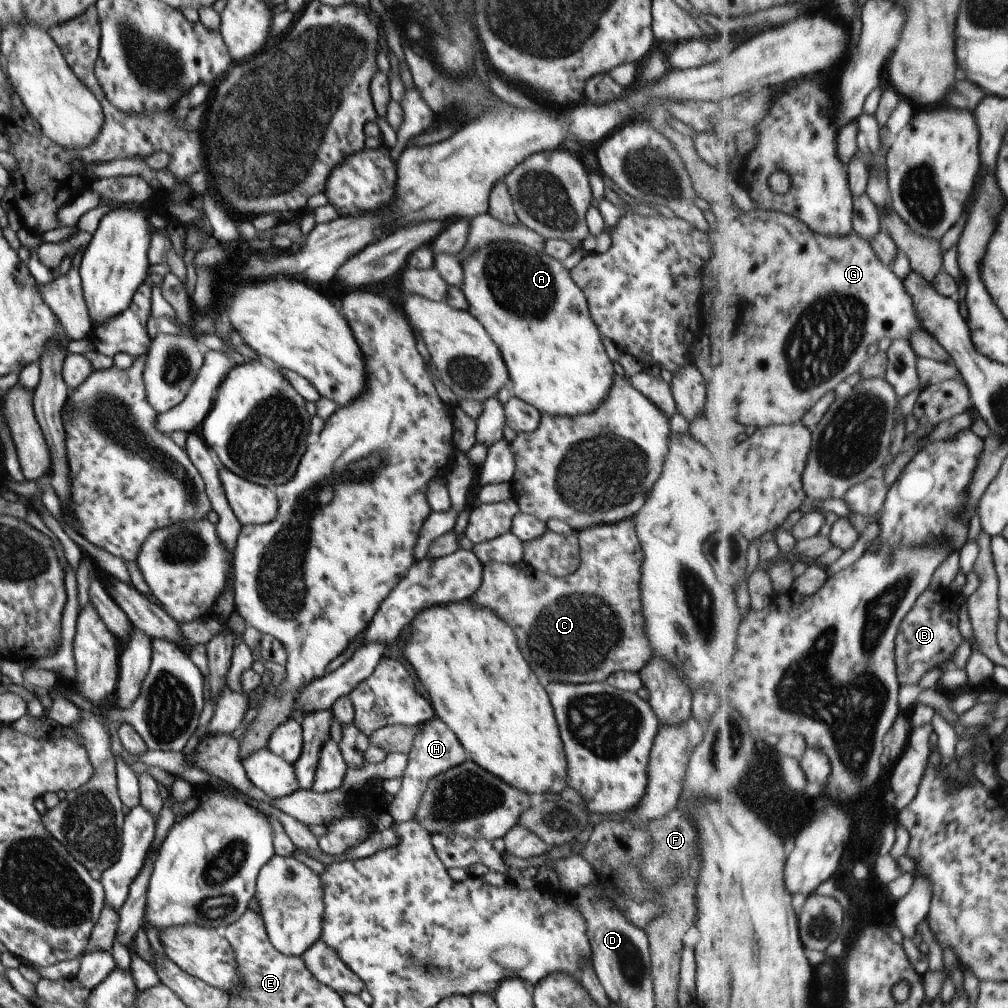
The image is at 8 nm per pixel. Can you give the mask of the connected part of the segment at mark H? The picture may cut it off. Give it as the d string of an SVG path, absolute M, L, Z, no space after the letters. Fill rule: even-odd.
M435 717L423 725L419 729L417 737L414 738L412 750L408 755L408 764L401 780L400 790L388 808L393 820L414 820L418 806L422 802L422 794L426 792L430 779L442 774L442 772L446 772L446 770L450 770L450 768L454 768L454 766L464 764L468 759L465 748L445 722Z

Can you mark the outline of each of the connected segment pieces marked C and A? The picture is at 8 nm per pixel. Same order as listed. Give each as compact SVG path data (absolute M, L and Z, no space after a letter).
M634 519L599 524L575 533L579 542L580 564L572 574L558 577L535 571L530 565L518 568L511 564L488 562L483 565L480 586L472 596L472 604L490 608L490 612L512 626L520 652L528 660L540 684L556 680L574 684L604 683L616 671L639 673L653 656L640 614L643 550Z
M500 240L476 248L461 265L464 278L460 288L468 301L467 311L480 321L499 348L509 372L512 395L550 416L594 412L608 398L619 368L604 349L603 335L590 316L584 292L574 284L562 261L522 243Z

